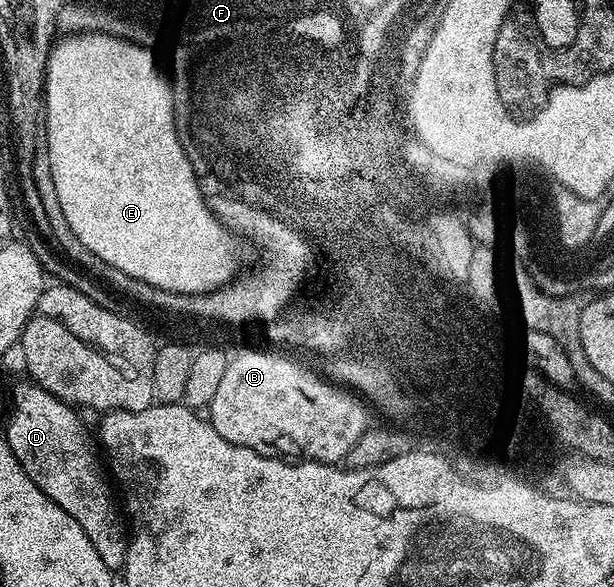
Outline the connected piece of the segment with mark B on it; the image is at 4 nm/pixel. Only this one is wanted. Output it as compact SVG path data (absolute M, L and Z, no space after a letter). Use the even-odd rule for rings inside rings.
M241 351L237 356L230 358L226 365L226 373L223 375L223 381L219 384L219 389L215 392L215 397L208 405L209 422L213 424L215 433L219 433L219 437L223 437L227 441L231 441L240 447L249 447L252 451L257 451L261 455L271 455L280 457L286 461L312 461L315 463L327 463L337 465L344 460L352 446L359 441L360 437L370 426L370 412L367 410L366 404L353 391L348 390L336 383L329 382L318 374L316 370L308 371L305 367L300 367L293 359L288 359L285 355L272 355L269 351Z

